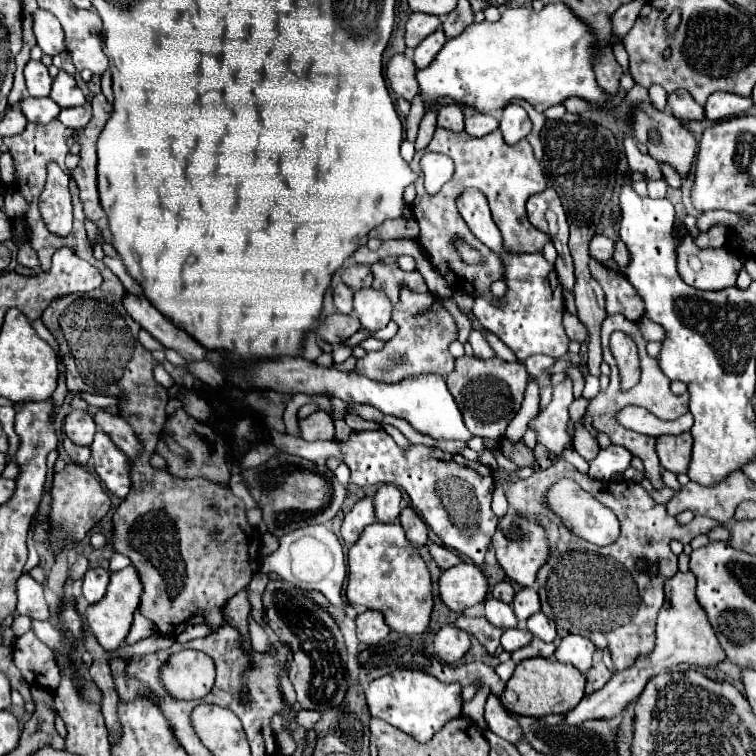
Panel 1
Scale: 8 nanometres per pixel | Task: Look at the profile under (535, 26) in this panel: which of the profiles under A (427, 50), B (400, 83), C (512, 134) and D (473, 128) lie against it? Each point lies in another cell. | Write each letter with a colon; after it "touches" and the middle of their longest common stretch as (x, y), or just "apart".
A: touches (434, 58)
B: touches (417, 80)
C: touches (504, 106)
D: touches (484, 112)

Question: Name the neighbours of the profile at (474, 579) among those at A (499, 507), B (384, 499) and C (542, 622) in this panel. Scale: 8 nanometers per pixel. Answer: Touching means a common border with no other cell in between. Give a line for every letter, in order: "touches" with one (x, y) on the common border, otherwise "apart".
A: apart
B: apart
C: apart

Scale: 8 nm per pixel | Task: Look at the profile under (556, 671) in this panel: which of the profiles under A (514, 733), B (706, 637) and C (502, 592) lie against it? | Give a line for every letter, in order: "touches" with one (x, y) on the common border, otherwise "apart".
A: touches (504, 706)
B: touches (575, 706)
C: apart

